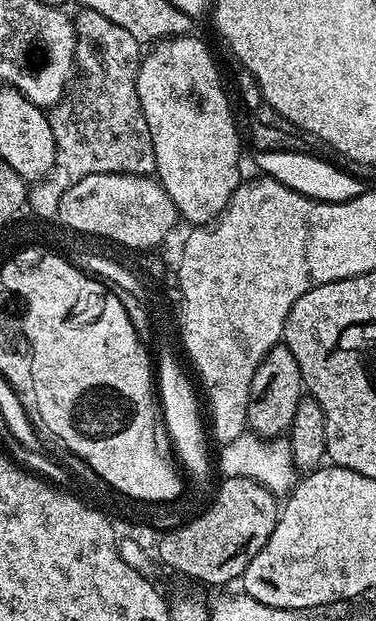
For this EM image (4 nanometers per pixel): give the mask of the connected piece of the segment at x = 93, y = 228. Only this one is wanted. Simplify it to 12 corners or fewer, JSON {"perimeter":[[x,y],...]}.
{"perimeter":[[88,175],[60,195],[78,235],[154,249],[179,224],[153,176]]}

